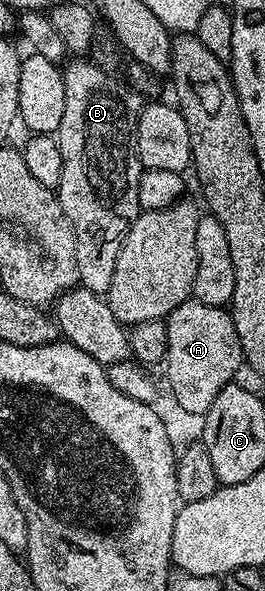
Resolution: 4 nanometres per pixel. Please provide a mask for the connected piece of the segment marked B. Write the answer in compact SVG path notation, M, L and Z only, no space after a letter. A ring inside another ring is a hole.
M75 58L71 65L63 68L63 81L65 82L65 115L61 118L61 126L57 133L57 139L61 146L61 182L57 189L59 205L69 218L71 229L75 235L75 253L77 254L77 274L79 275L79 284L88 288L90 292L105 294L113 282L113 270L117 270L117 254L123 245L123 235L127 233L128 227L134 222L140 214L139 199L137 198L137 186L139 185L139 174L141 165L139 163L139 150L135 142L135 132L139 129L139 115L143 109L145 100L140 93L134 91L126 79L114 76L111 72L106 72L99 64L87 60L91 58Z

